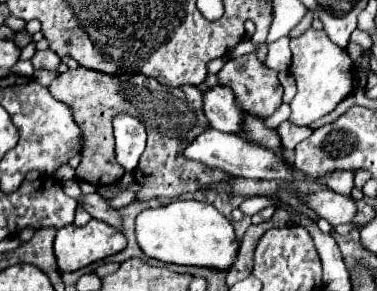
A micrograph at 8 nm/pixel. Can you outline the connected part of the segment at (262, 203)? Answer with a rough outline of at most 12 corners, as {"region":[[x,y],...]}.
{"region":[[263,195],[247,197],[239,205],[245,215],[255,215],[261,209],[275,205]]}

